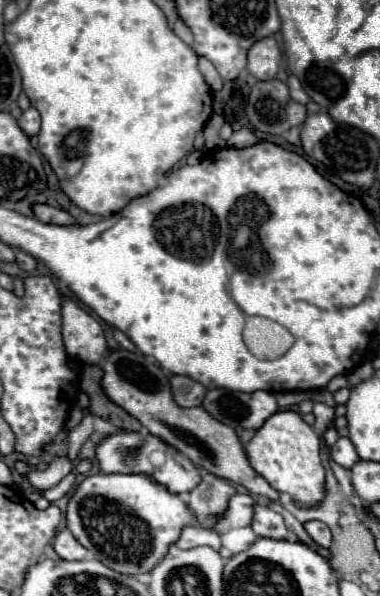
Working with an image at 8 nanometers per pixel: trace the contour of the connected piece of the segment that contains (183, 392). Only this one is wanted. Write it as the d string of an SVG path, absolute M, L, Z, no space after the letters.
M173 375L169 379L169 383L171 383L175 403L179 403L181 407L197 407L197 405L201 405L203 395L207 391L201 383L193 381L191 377L185 377L185 375Z

